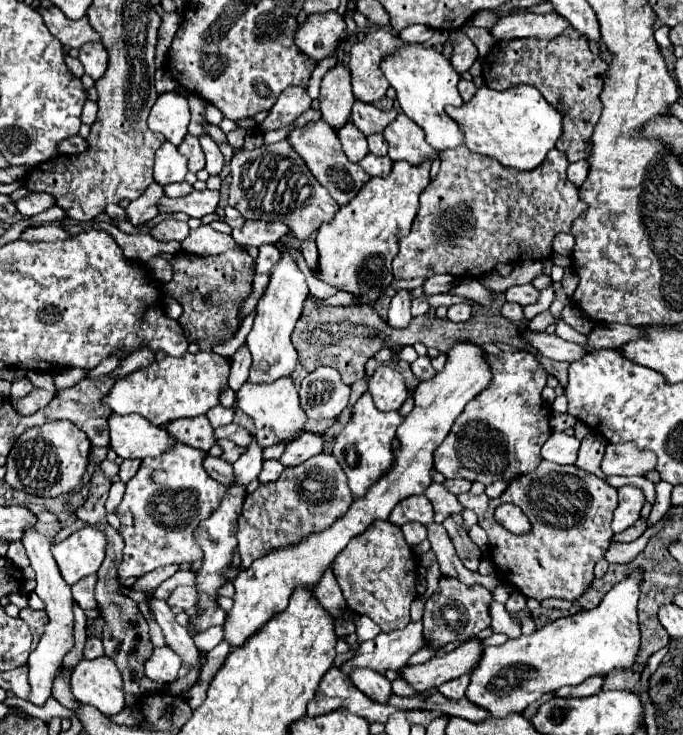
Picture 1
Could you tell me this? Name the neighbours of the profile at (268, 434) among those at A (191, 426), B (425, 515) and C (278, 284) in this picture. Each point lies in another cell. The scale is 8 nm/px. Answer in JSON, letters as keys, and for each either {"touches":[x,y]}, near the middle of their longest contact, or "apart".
{"A":"apart","B":"apart","C":{"touches":[270,382]}}

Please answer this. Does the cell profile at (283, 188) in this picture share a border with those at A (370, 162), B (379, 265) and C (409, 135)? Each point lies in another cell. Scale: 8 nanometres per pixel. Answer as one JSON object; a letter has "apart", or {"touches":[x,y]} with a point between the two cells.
{"A":"apart","B":{"touches":[327,221]},"C":"apart"}

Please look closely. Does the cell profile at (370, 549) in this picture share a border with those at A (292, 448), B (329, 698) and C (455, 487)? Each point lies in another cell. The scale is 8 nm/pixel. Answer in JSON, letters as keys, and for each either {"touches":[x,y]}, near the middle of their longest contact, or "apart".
{"A":"apart","B":"apart","C":"apart"}

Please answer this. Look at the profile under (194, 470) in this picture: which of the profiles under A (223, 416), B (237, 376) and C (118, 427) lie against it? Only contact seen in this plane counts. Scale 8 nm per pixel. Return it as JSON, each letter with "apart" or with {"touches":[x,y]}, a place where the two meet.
{"A":"apart","B":"apart","C":{"touches":[160,454]}}

